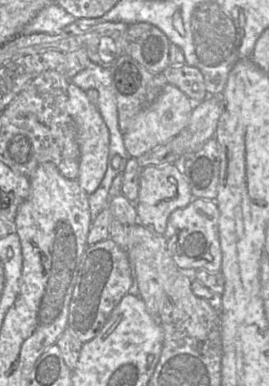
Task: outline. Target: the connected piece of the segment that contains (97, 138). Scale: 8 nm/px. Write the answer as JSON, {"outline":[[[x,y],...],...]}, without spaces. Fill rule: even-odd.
{"outline":[[[70,82],[68,86],[67,111],[76,125],[77,140],[80,148],[77,181],[84,191],[90,195],[98,189],[107,170],[110,145],[109,129],[98,111],[97,105],[93,104],[87,97],[86,92],[73,82]]]}

